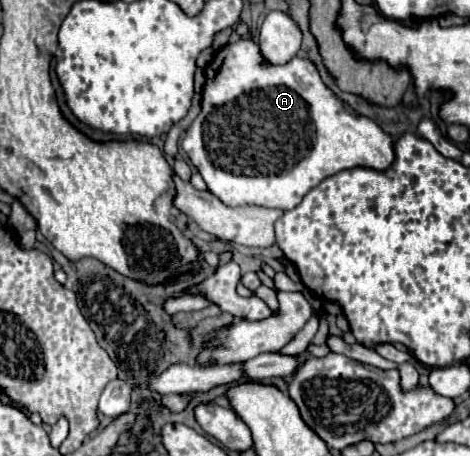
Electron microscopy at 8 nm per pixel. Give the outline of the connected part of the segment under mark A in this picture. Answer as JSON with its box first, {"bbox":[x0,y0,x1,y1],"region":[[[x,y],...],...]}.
{"bbox":[182,39,394,209],"region":[[[238,39],[222,47],[210,61],[202,91],[202,111],[188,127],[182,149],[206,181],[208,189],[228,207],[262,205],[294,209],[302,197],[326,177],[344,169],[366,167],[386,171],[394,163],[394,139],[372,119],[358,115],[344,105],[320,79],[316,67],[300,57],[286,65],[268,65],[252,39]]]}

